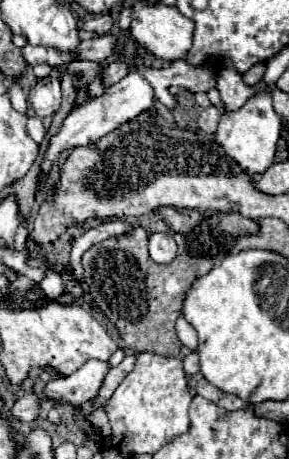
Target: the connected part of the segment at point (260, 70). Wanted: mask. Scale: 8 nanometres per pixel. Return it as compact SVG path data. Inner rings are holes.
M263 63L253 65L253 67L243 75L243 83L245 83L245 85L249 85L249 87L253 87L253 85L257 85L257 83L261 81L263 73L265 73L265 65L263 65Z

